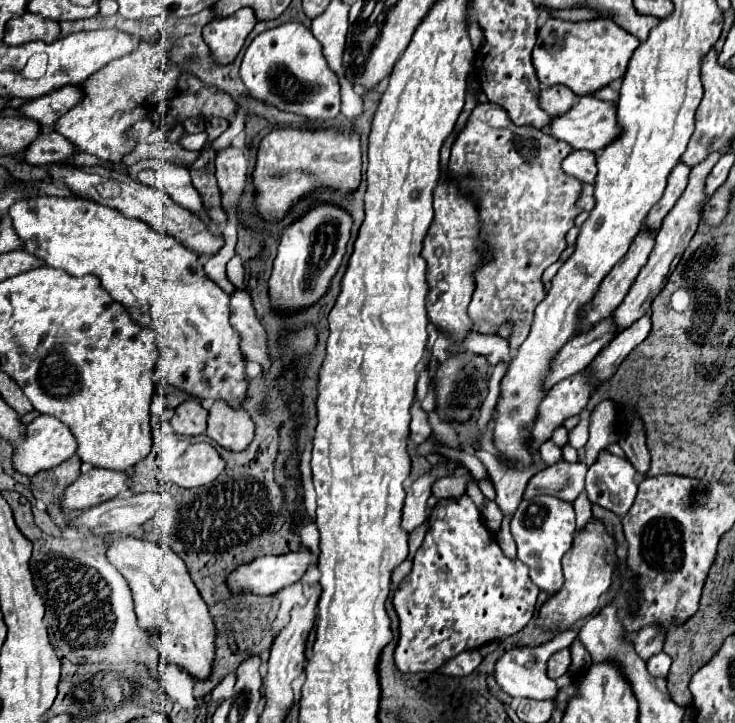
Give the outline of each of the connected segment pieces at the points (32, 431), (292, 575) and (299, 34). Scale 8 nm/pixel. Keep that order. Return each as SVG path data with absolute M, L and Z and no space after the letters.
M38 415L30 425L26 425L24 439L20 441L20 445L14 447L12 467L22 475L32 477L38 471L56 467L60 461L64 461L72 455L76 455L76 439L70 433L70 429L64 423L60 423L58 419L54 419L52 415Z
M302 549L286 555L266 555L230 575L234 591L256 591L256 595L272 595L302 579L308 567L316 565L316 555Z
M284 23L260 33L244 53L240 77L252 97L274 105L280 111L312 119L332 119L340 113L338 79L328 71L328 65L324 65L320 43L316 43L312 31L302 23Z

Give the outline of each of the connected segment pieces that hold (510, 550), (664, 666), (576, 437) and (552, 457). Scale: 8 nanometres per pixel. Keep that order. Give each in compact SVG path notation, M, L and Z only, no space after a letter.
M504 516L501 524L501 529L496 535L496 540L497 543L499 543L503 553L507 557L514 559L517 556L517 549L515 541L510 532L510 521L510 516Z
M660 653L660 655L654 655L648 663L646 663L650 675L654 677L666 677L668 675L668 669L670 669L670 659L666 653Z
M584 411L584 415L580 415L580 423L570 431L570 445L574 449L580 449L586 445L588 441L588 427L590 427L590 415Z
M542 445L540 447L540 457L542 457L542 461L546 463L546 465L552 465L552 463L556 463L556 461L560 461L562 459L562 451L560 451L560 447L556 447L556 445Z

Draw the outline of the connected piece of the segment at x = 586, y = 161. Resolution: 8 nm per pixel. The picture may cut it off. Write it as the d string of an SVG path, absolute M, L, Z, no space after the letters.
M574 151L564 159L562 169L582 183L592 185L596 179L596 155L590 151Z

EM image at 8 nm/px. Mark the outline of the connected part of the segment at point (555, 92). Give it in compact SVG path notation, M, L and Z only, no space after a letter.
M548 87L540 93L540 107L544 111L548 111L550 117L560 117L568 111L568 107L572 107L572 103L576 103L578 97L572 95L572 91L568 91L568 87Z

